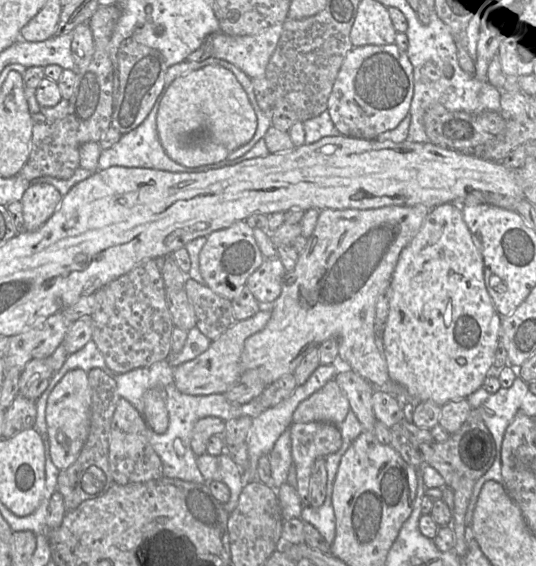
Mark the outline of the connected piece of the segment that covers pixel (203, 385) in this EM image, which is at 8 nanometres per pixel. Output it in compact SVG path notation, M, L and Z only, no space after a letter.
M263 306L252 317L235 322L216 340L212 341L208 349L202 354L173 368L173 379L176 388L183 394L193 396L225 394L242 374L240 360L245 340L266 326L271 317L270 306Z

